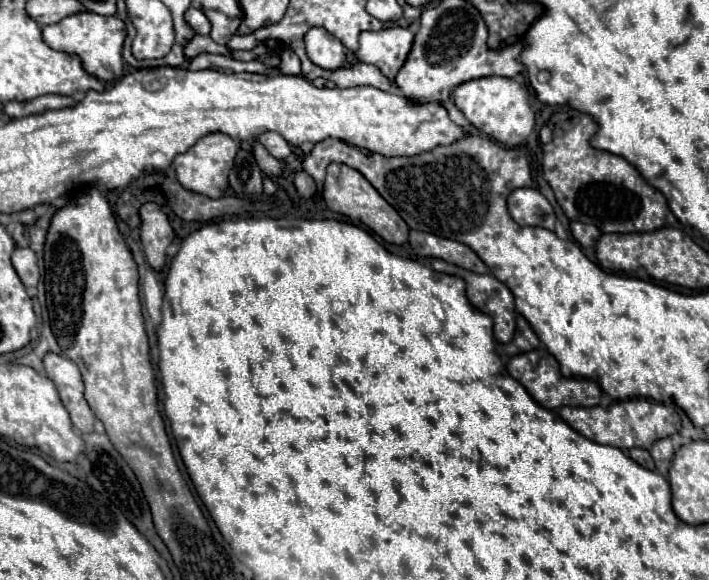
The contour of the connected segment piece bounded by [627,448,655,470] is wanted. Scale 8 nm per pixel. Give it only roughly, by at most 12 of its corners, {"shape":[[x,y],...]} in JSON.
{"shape":[[631,448],[629,454],[639,466],[655,470],[653,458],[643,448]]}

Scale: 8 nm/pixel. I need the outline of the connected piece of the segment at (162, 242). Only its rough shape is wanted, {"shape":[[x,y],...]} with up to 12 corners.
{"shape":[[143,204],[141,244],[147,262],[161,272],[173,242],[167,216]]}

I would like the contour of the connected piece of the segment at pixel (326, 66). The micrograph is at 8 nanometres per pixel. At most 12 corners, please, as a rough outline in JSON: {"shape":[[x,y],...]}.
{"shape":[[323,28],[305,34],[305,50],[323,70],[345,66],[345,46]]}

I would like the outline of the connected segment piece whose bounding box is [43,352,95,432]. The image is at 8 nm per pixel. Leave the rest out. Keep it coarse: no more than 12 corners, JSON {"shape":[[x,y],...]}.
{"shape":[[43,358],[47,378],[79,432],[93,432],[95,414],[83,396],[75,362]]}

